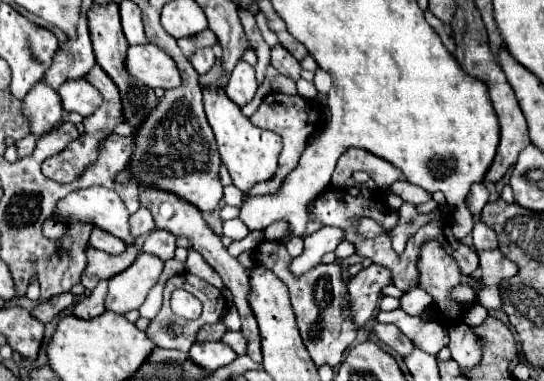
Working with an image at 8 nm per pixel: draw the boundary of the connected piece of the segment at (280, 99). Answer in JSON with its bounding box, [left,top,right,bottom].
[244,93,320,199]

